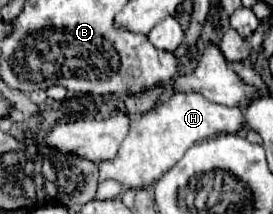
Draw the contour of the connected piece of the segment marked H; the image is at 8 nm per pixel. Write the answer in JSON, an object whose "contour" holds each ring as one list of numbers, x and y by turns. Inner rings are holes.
{"contour":[[177,92,169,100,151,108,147,114,137,116,131,124,129,136,123,140,115,160,99,162,101,180,119,180,125,188,147,188,157,182,195,142,221,132,239,132,243,128,243,110,233,106,213,104,201,94]]}

